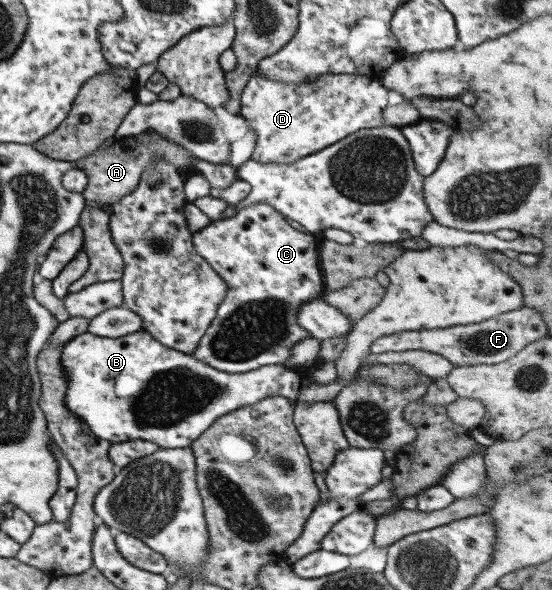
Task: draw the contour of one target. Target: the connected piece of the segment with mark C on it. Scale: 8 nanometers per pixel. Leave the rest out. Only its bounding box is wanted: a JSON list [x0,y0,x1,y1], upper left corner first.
[189,203,325,374]

